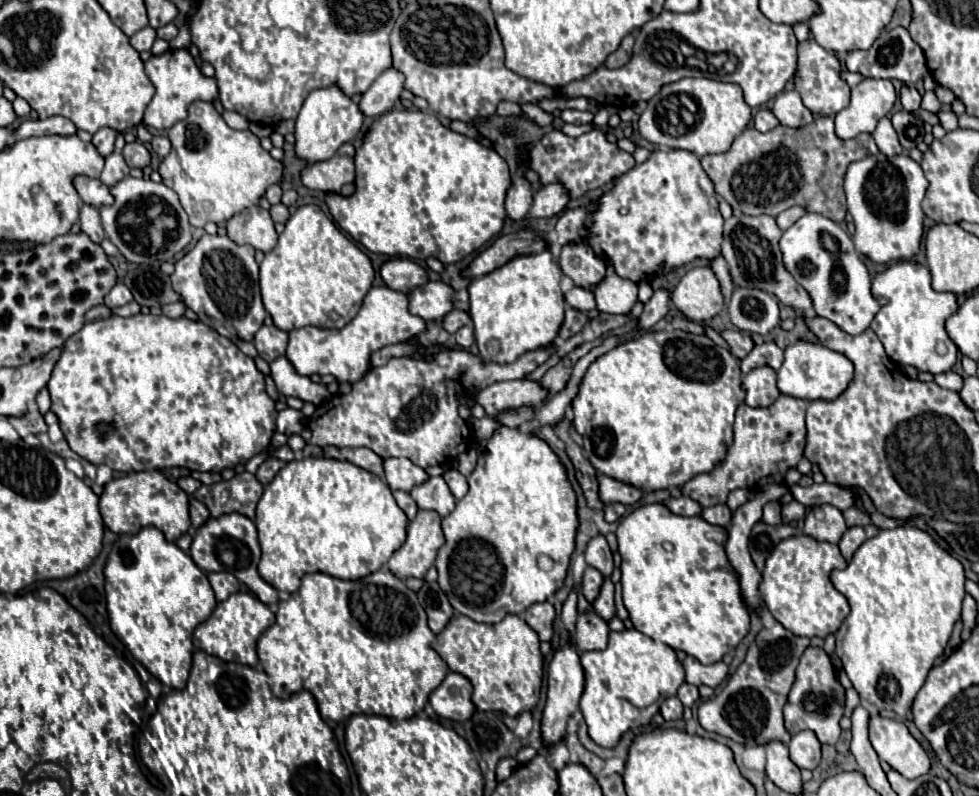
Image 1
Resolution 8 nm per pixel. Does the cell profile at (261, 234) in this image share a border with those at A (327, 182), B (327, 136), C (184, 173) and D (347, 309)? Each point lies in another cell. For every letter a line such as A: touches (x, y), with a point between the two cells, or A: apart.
A: apart
B: apart
C: touches (240, 211)
D: touches (274, 245)

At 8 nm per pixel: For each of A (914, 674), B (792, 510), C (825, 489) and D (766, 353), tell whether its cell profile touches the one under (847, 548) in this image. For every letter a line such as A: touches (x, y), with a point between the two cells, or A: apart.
A: touches (862, 543)
B: apart
C: apart
D: apart

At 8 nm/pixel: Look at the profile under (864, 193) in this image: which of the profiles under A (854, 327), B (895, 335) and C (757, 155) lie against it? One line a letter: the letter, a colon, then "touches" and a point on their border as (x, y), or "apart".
A: touches (855, 248)
B: touches (899, 260)
C: touches (844, 177)

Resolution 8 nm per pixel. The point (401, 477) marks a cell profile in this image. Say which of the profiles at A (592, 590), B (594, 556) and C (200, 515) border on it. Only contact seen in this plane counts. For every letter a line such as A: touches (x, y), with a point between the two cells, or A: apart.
A: apart
B: apart
C: apart

